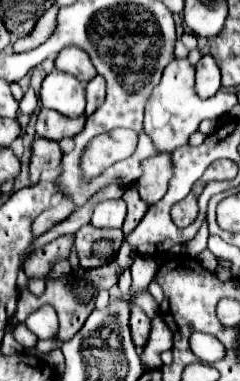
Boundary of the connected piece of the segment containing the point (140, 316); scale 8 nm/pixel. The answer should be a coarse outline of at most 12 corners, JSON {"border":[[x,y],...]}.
{"border":[[133,306],[131,336],[137,348],[149,340],[151,318]]}

